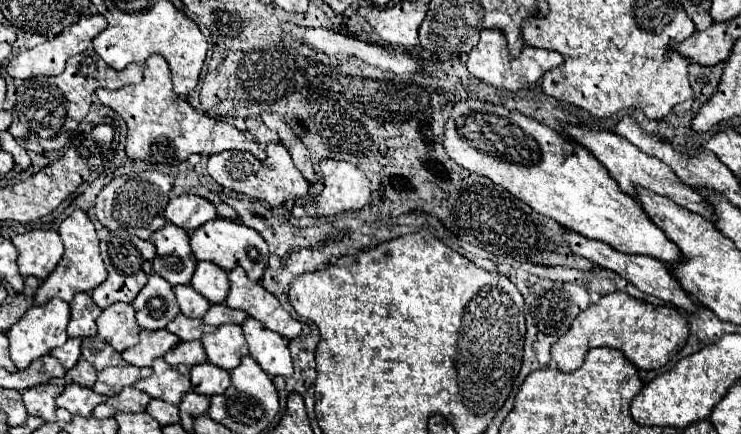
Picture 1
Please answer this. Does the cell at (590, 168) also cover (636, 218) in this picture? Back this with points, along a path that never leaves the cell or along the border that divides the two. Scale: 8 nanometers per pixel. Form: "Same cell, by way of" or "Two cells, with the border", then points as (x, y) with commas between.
Same cell, by way of (635, 215)

